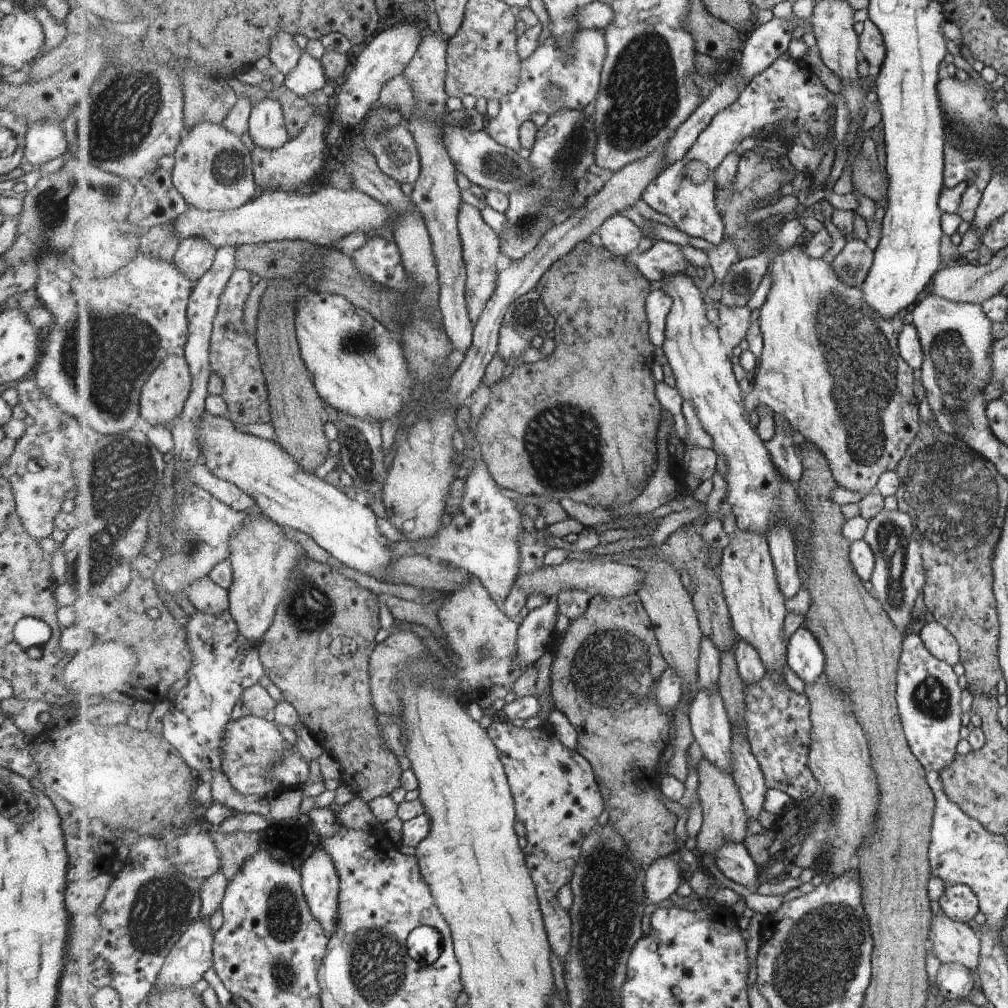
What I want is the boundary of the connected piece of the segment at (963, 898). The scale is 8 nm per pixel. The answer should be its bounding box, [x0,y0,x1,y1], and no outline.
[937,884,979,923]

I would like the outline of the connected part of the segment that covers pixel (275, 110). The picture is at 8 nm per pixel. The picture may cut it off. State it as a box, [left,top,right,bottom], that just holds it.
[250,96,290,151]

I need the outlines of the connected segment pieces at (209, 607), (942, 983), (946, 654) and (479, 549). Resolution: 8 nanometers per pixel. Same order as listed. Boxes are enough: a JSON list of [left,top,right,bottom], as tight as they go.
[[187,576,230,613],[936,963,973,1003],[920,621,958,667],[411,460,523,611]]

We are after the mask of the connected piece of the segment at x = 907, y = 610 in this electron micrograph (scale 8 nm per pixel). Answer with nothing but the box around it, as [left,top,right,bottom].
[865,510,923,631]

